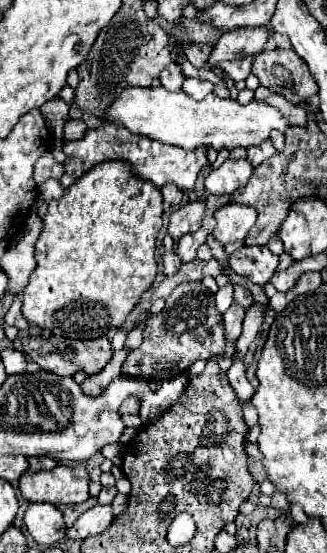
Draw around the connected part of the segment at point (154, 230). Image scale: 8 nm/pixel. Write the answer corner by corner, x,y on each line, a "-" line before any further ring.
109,161
105,165
97,165
97,169
91,169
89,173
85,173
85,177
81,177
81,181
75,181
63,193
61,199
53,199
47,207
47,213
43,219
43,231
35,245
37,267
33,271
29,285
23,289
23,295
21,295
23,297
23,317
27,321
39,325
41,329
49,329
53,335
69,337
69,339
97,339
97,337
105,337
105,335
111,335
113,331
117,331
125,323
131,309
139,303
141,295
155,281
155,275
157,275
155,243
157,243
157,235
161,229
161,213
163,213
161,205
163,205
163,197
161,197
159,189
155,185
149,185
149,181
141,181
139,177
133,177
133,173
129,173
129,165
121,165
121,161

